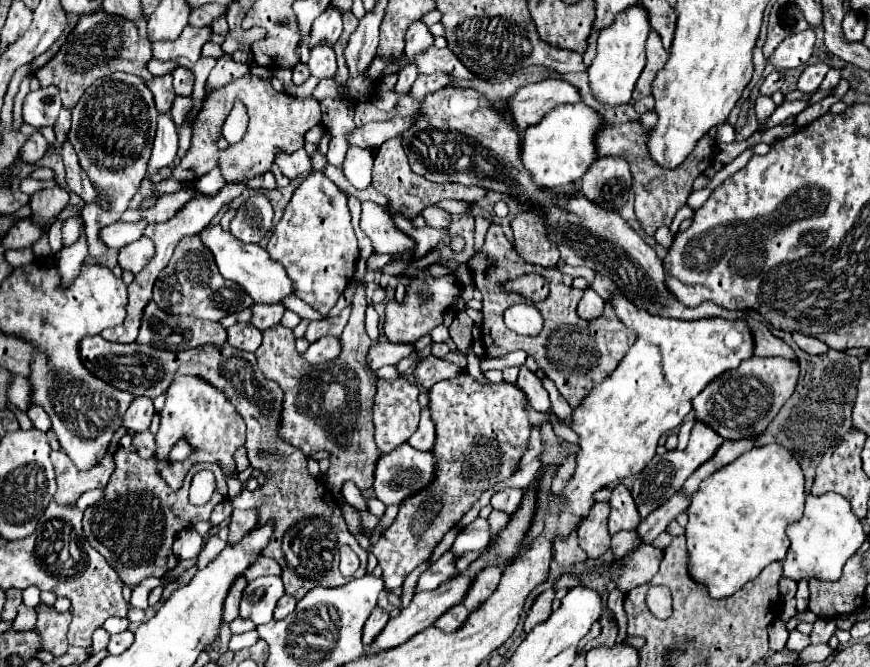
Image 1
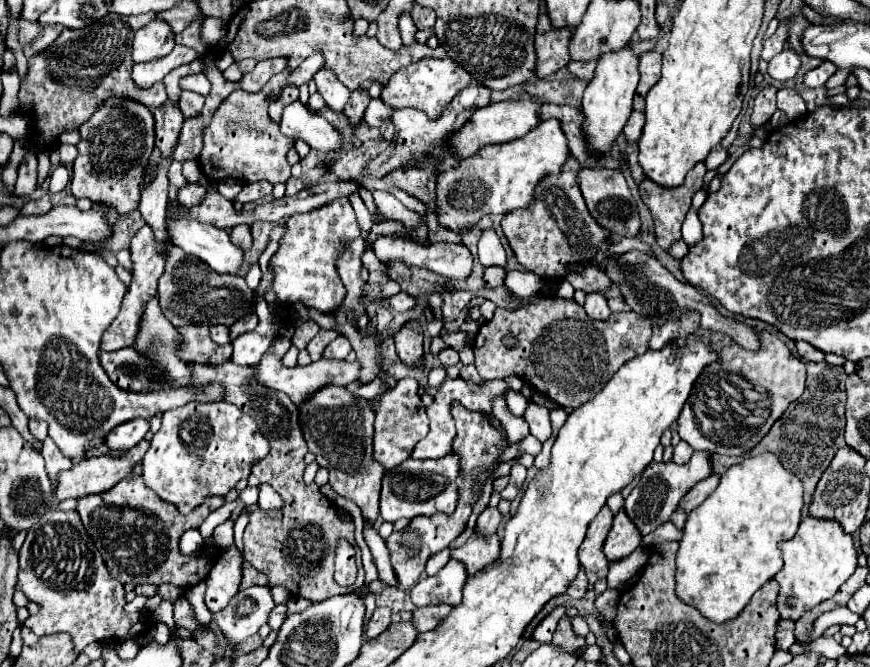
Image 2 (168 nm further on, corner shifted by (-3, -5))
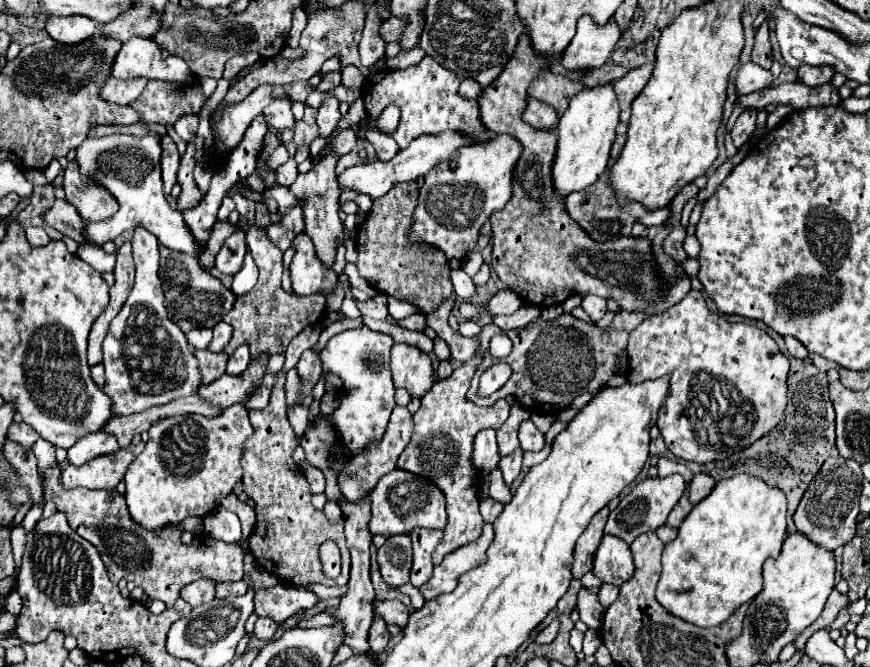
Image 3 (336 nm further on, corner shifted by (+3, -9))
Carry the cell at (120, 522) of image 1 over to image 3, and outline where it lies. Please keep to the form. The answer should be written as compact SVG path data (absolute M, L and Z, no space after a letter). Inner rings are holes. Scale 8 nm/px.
M60 466L46 470L44 498L56 502L58 510L68 516L68 524L88 542L92 542L104 566L110 572L110 580L118 584L122 578L140 586L150 598L158 598L172 608L180 598L180 590L198 580L212 578L216 582L242 580L242 550L238 544L226 544L210 536L196 536L190 546L180 542L180 524L168 524L158 530L142 528L128 512L126 498L116 490L88 490L74 488L66 490L60 484ZM196 554L196 556L194 556Z

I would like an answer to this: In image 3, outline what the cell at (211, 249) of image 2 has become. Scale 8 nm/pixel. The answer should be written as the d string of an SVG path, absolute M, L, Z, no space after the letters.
M114 134L106 138L94 138L84 140L76 150L76 160L80 162L82 176L94 178L98 184L104 184L116 196L120 210L116 216L102 220L101 222L88 223L84 226L84 238L96 246L106 244L108 240L114 240L118 234L122 234L128 228L136 228L142 224L148 228L160 244L164 244L170 250L184 252L188 256L200 258L206 252L206 246L198 244L192 236L190 228L186 226L182 214L174 210L162 190L162 178L160 178L160 136L128 136L128 134Z

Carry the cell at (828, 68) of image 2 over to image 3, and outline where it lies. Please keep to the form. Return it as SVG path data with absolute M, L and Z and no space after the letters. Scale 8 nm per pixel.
M800 66L798 68L798 80L812 88L830 82L832 76L834 76L832 68L824 68L824 66L818 66L818 68L816 66Z

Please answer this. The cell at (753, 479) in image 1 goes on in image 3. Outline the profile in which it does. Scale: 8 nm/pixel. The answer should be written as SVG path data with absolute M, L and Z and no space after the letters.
M738 474L720 480L710 496L694 506L684 518L676 540L666 544L662 554L662 576L656 590L658 602L674 616L702 628L726 622L742 604L762 590L762 564L768 556L776 556L780 552L786 536L786 504L786 496L780 488L764 484L764 480L756 476Z

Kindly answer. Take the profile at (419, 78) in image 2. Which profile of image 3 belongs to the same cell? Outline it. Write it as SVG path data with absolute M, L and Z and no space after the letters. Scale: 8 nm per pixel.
M424 56L420 64L406 70L388 70L376 76L368 76L362 88L362 98L370 118L380 116L388 104L396 104L402 110L400 124L392 138L400 148L406 148L414 138L422 134L440 134L444 130L460 130L468 136L476 136L478 142L488 140L488 132L480 122L478 104L474 100L464 100L458 94L460 78L454 72L442 68L432 56Z

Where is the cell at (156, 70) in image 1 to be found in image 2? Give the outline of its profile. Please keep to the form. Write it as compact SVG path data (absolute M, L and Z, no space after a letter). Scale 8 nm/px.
M192 74L192 76L182 78L182 88L190 90L190 92L198 92L206 97L211 90L211 83L206 78L206 74Z

